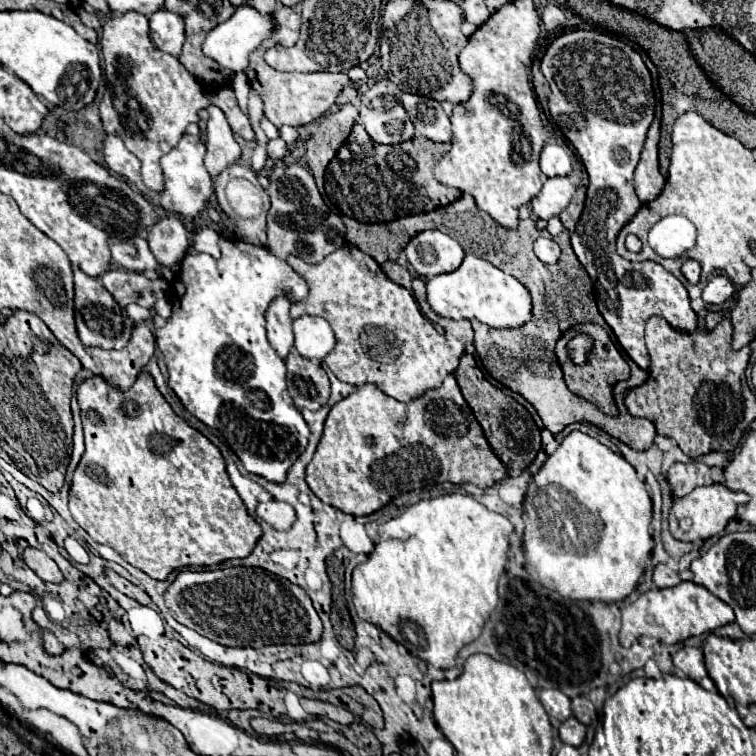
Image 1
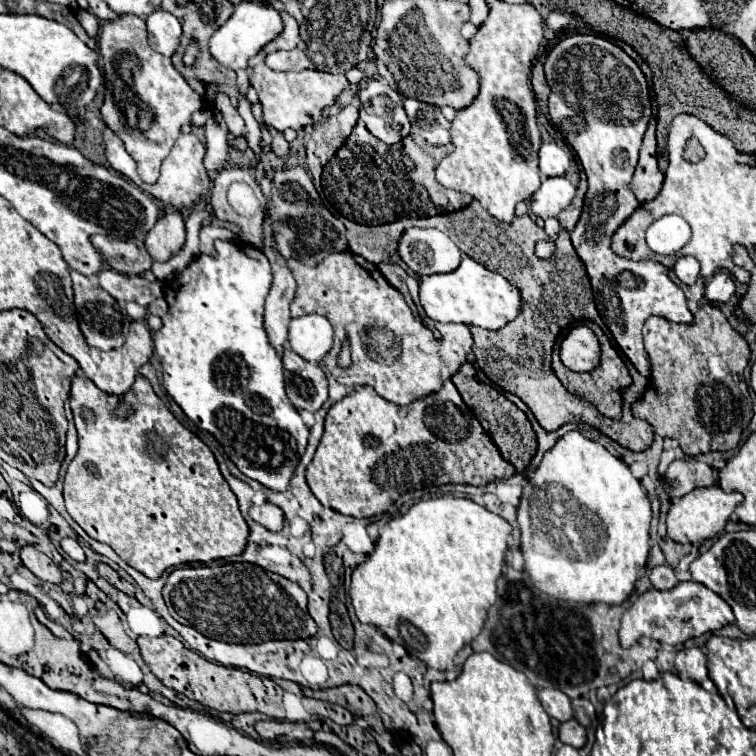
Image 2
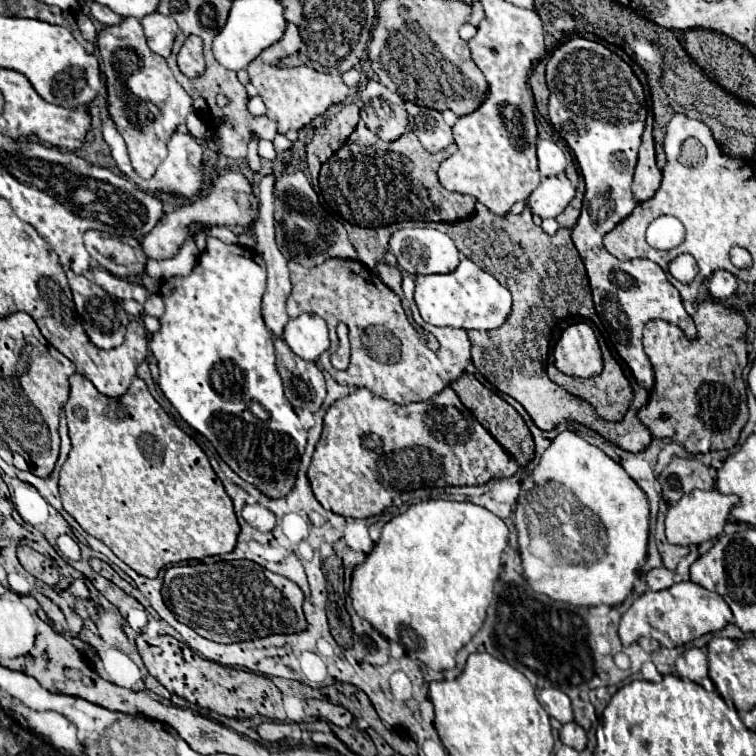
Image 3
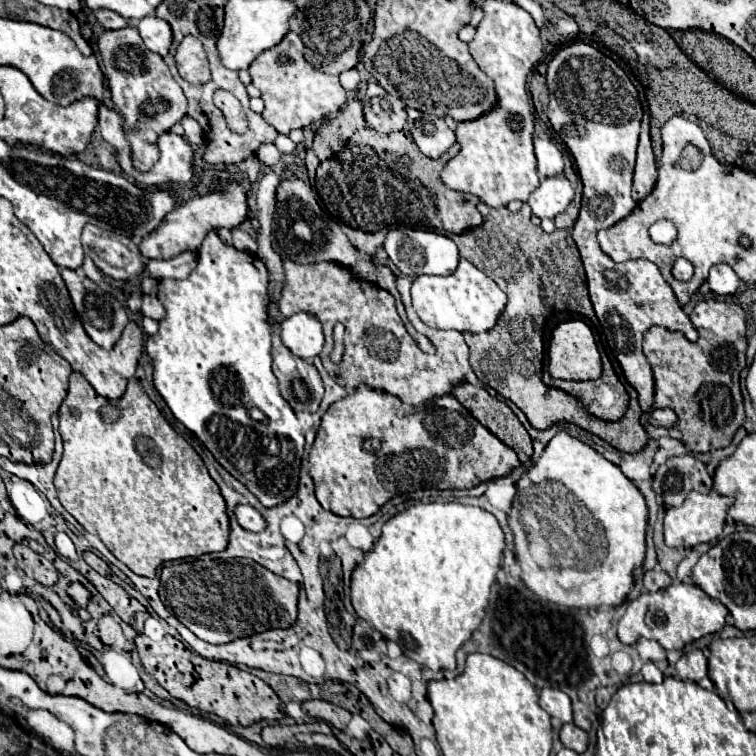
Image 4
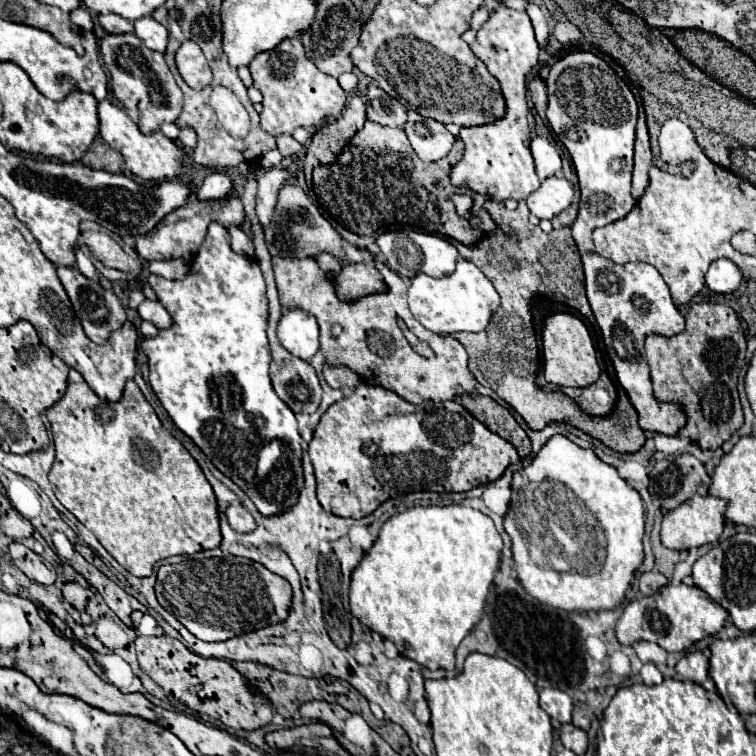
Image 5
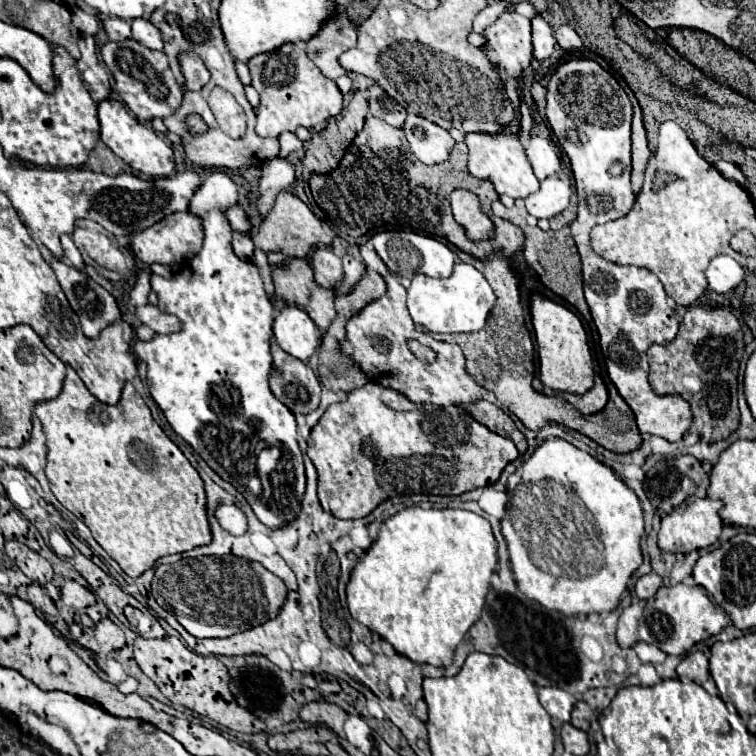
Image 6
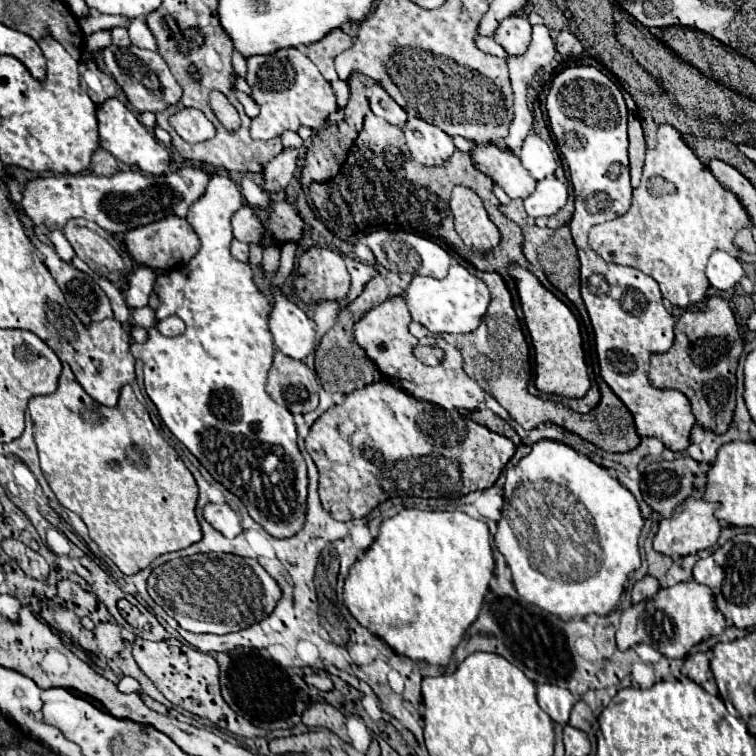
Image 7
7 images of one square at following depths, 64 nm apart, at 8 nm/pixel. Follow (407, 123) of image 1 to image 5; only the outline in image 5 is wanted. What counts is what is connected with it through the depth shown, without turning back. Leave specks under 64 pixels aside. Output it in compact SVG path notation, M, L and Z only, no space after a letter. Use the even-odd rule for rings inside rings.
M370 84L366 90L366 114L368 120L390 126L390 128L402 128L406 122L406 108L396 98L388 96L382 88Z

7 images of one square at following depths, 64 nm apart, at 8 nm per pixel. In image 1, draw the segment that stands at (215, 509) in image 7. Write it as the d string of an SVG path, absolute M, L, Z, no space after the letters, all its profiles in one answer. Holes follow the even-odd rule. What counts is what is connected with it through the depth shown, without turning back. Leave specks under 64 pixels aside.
M270 500L264 504L258 504L256 516L268 524L272 524L276 530L288 530L296 522L296 510L290 504L284 504L280 500Z

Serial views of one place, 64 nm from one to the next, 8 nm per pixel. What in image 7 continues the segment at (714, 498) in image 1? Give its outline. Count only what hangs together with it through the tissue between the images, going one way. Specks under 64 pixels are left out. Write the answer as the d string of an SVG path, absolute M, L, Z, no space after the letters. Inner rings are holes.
M696 498L684 500L684 504L680 504L670 518L660 520L660 528L654 536L654 550L668 556L688 556L688 554L696 554L698 550L706 550L714 546L720 536L720 524L718 518L714 516L718 506L720 504L716 502L706 502Z

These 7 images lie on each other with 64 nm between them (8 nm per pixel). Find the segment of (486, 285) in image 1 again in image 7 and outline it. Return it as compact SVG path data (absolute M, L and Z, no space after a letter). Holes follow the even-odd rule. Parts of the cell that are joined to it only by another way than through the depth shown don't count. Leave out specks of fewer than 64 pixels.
M454 262L444 280L436 280L430 276L414 276L406 290L406 302L412 314L412 320L420 322L430 332L466 334L480 326L480 320L484 318L484 312L488 310L488 304L490 304L490 292L480 276L476 276L468 268Z

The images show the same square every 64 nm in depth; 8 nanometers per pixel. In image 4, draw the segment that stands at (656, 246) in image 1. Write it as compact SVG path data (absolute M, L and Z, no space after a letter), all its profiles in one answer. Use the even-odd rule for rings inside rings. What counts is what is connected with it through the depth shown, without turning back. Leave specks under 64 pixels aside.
M658 220L656 224L650 226L648 234L652 236L652 242L656 244L672 244L676 238L678 238L678 232L676 232L676 226L670 222L670 220Z

